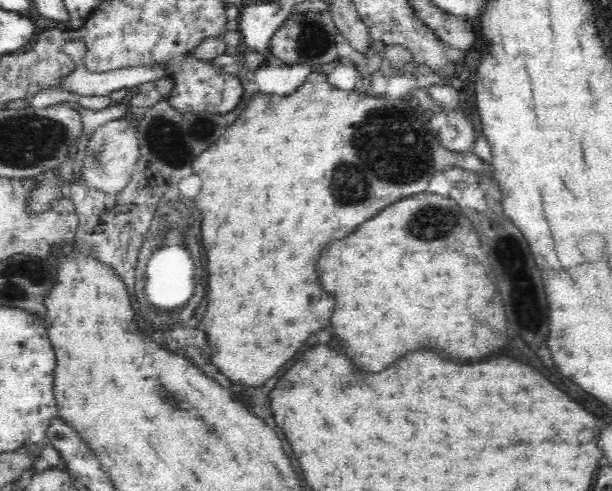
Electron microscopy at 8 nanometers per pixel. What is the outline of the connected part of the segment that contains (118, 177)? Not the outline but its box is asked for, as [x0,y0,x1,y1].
[79,116,141,195]

